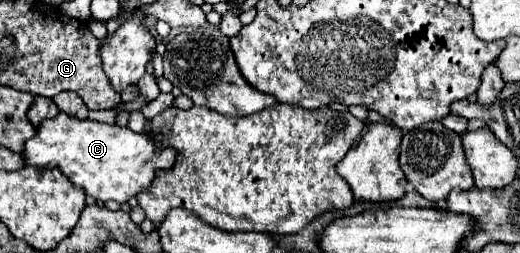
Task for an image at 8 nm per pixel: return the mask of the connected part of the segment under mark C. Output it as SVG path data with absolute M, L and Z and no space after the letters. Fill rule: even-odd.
M58 113L54 119L46 119L36 127L36 135L24 143L22 157L26 165L38 169L60 169L94 199L126 203L130 197L150 187L156 169L170 169L174 165L176 151L172 147L156 151L154 143L144 133L134 133L128 127L104 125L90 119L80 121Z

